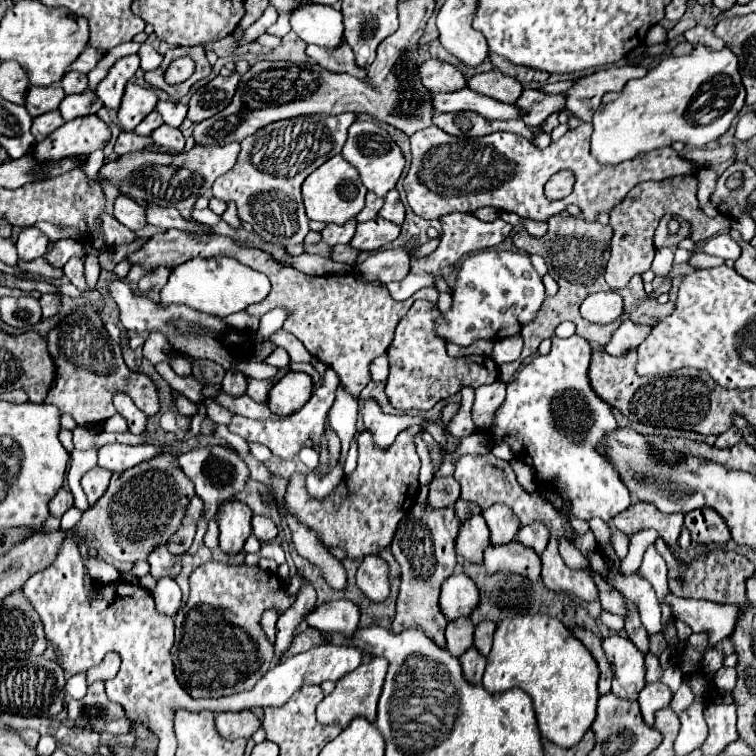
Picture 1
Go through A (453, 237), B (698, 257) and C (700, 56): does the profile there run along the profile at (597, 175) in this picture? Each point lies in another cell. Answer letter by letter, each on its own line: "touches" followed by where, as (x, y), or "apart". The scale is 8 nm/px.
A: touches (456, 211)
B: apart
C: touches (621, 162)

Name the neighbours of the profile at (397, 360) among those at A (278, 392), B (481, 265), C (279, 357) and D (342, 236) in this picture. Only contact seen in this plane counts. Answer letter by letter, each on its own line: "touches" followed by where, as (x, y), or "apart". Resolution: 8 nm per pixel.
A: apart
B: touches (434, 331)
C: apart
D: apart

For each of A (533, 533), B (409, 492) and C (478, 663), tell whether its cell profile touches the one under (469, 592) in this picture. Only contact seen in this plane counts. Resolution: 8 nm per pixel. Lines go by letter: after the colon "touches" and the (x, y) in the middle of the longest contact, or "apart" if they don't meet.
A: apart
B: apart
C: apart

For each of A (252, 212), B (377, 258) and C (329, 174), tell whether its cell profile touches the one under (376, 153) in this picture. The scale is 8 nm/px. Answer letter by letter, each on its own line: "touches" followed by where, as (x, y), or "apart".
A: touches (346, 135)
B: apart
C: touches (355, 169)

